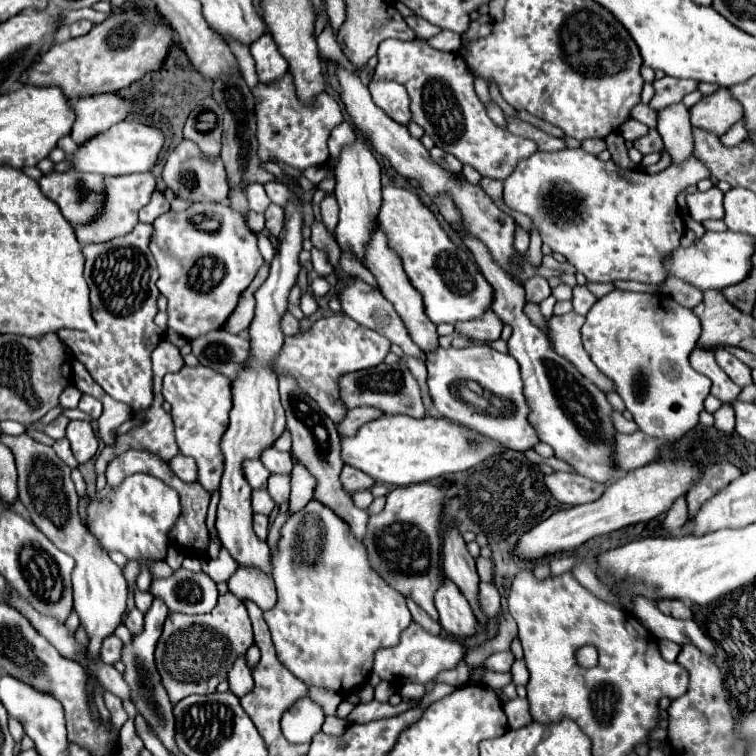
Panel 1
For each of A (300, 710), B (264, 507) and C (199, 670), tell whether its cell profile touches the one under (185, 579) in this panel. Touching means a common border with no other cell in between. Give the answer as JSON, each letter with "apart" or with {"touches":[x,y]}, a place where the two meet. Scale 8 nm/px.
{"A":"apart","B":"apart","C":{"touches":[197,613]}}

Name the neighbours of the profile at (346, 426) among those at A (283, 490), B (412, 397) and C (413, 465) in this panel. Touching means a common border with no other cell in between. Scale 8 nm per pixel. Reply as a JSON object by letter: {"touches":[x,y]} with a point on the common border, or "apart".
{"A":"apart","B":{"touches":[366,406]},"C":{"touches":[361,426]}}

